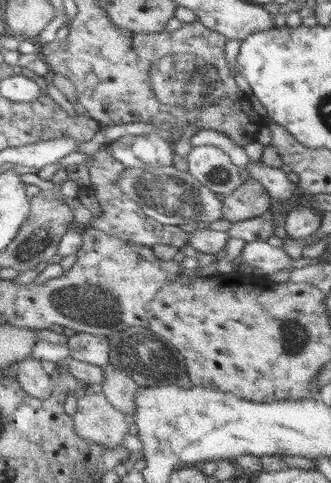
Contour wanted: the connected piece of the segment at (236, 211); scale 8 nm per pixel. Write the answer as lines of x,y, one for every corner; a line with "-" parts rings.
255,178
245,180
223,200
223,217
234,222
268,213
272,199

